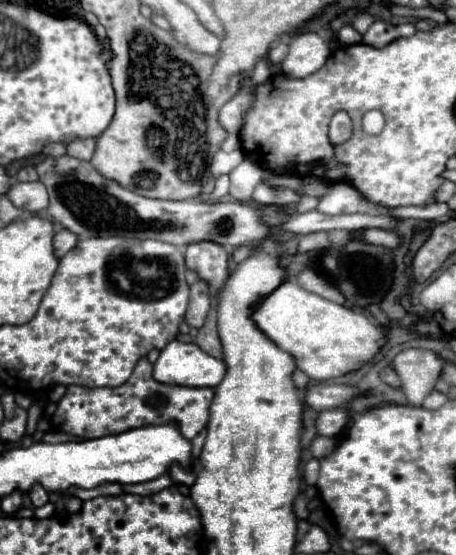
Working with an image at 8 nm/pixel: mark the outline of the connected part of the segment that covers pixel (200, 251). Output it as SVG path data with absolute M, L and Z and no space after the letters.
M201 242L201 244L191 244L185 254L187 268L195 270L201 280L209 282L211 292L217 292L225 280L227 280L227 260L229 252L213 242Z

